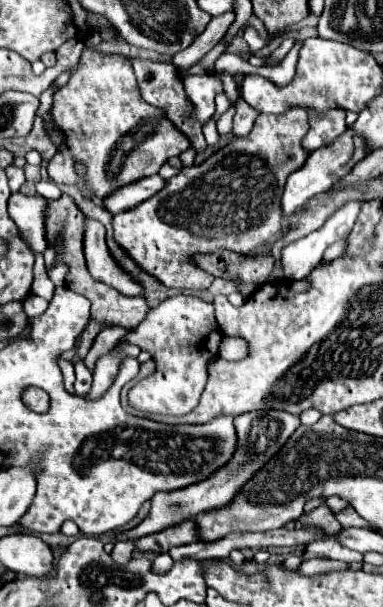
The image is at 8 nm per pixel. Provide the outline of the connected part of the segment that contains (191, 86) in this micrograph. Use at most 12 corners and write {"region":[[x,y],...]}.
{"region":[[212,73],[186,77],[194,117],[206,123],[216,111],[222,83]]}

